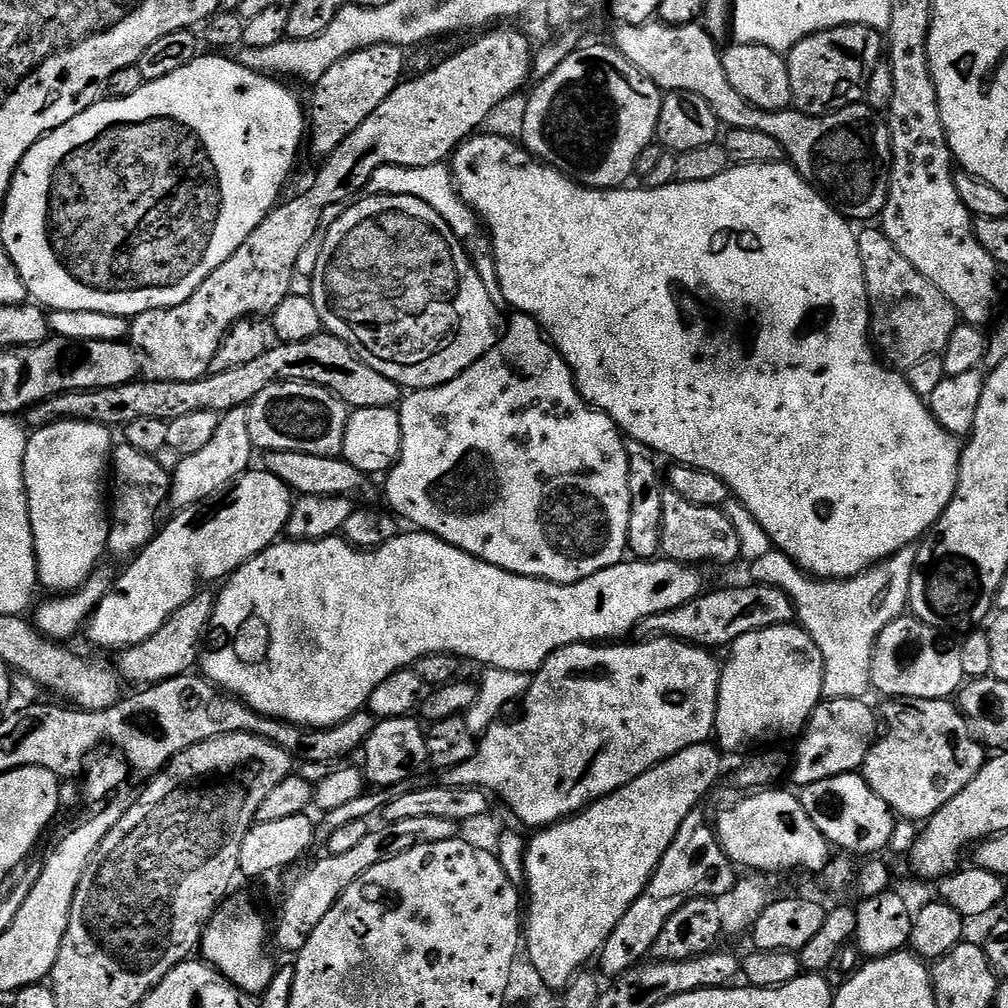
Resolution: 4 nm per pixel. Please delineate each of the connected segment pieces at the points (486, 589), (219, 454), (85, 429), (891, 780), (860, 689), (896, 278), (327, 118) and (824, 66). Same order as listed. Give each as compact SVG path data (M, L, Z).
M408 530L395 536L375 550L354 548L343 538L329 538L327 540L297 540L295 542L277 542L264 552L259 552L254 558L246 561L242 567L236 569L231 576L223 581L224 589L216 596L216 609L212 615L211 627L221 636L220 648L213 652L205 651L202 656L202 672L213 684L219 684L226 692L239 696L245 704L250 705L256 712L264 716L271 716L278 720L289 720L291 724L305 728L329 728L340 724L350 718L353 712L361 711L367 705L370 694L374 694L376 687L390 674L401 672L404 668L415 665L417 660L430 654L449 652L452 656L477 660L488 668L501 668L511 672L527 672L535 674L544 667L545 662L559 648L571 644L585 642L608 642L613 638L624 638L632 627L643 625L644 621L652 616L674 610L695 596L705 591L704 576L699 567L691 564L679 564L676 560L667 558L653 558L650 560L629 559L594 574L577 584L549 585L547 580L539 580L536 576L519 576L513 572L502 570L490 562L480 560L455 548L437 536L431 536L423 530Z
M247 407L235 408L223 413L218 434L198 454L190 454L181 459L180 465L175 472L171 473L172 491L170 493L170 504L173 509L179 510L189 508L194 502L202 502L210 498L226 482L238 478L243 472L249 471L254 453L252 443L252 417Z
M60 420L45 428L37 428L28 437L28 449L24 459L24 485L28 491L28 505L30 506L30 520L32 522L32 533L35 536L36 546L36 571L41 585L49 588L52 594L71 594L86 583L97 571L96 563L108 552L108 535L112 529L110 523L110 504L106 499L106 488L104 492L104 479L110 476L110 457L114 451L113 429L105 428L102 424L95 424L89 420Z
M898 696L885 699L883 703L882 716L886 727L873 744L868 757L864 759L862 775L876 791L878 798L882 798L882 802L886 802L897 817L905 816L908 820L927 822L934 813L942 810L942 806L946 806L946 802L950 802L950 798L954 798L954 794L958 794L958 790L970 786L970 778L974 778L974 774L978 774L978 770L982 770L984 765L985 745L974 731L968 717L951 699L927 700Z
M909 546L898 550L887 560L873 564L865 572L851 576L849 580L826 580L809 576L786 553L779 550L767 552L762 558L751 561L747 567L749 581L782 588L791 596L793 604L798 609L799 623L805 632L812 635L824 659L824 696L830 700L858 700L867 697L867 692L872 688L872 658L876 654L878 638L882 630L886 630L886 626L890 626L890 622L894 622L899 616L905 615L909 607L910 578L916 569L916 548Z
M864 226L861 227L864 229L859 229L856 241L858 242L858 254L862 258L864 281L868 287L870 336L875 347L886 357L889 365L907 370L914 366L914 362L922 362L922 358L939 356L943 353L944 347L950 342L950 334L954 334L956 329L958 313L946 298L946 294L942 294L942 290L938 290L938 286L934 286L934 282L930 282L925 276L918 274L918 270L914 270L914 266L910 266L910 262L906 262L906 258L902 258L902 254L898 254L894 242L890 242L890 238L886 238L884 231L879 227L868 227L872 226Z
M397 44L366 46L330 66L322 78L311 89L310 104L310 144L312 152L319 158L327 158L386 102L388 95L405 79L406 52Z
M847 24L827 28L802 38L786 53L791 107L808 116L828 116L865 99L870 74L881 63L886 52L886 40L881 29L865 24Z

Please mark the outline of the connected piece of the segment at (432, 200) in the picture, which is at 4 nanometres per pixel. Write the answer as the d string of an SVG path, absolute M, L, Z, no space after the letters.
M447 163L435 164L434 166L422 166L421 168L403 168L402 166L382 166L374 170L366 189L370 196L409 196L426 202L454 230L454 234L464 245L468 258L476 268L478 278L482 278L482 286L486 286L486 294L490 294L490 302L497 306L504 304L502 286L498 282L498 270L496 259L492 253L492 241L489 233L482 227L482 221L476 214L475 208L465 204L464 199L456 190L456 181L451 167Z

